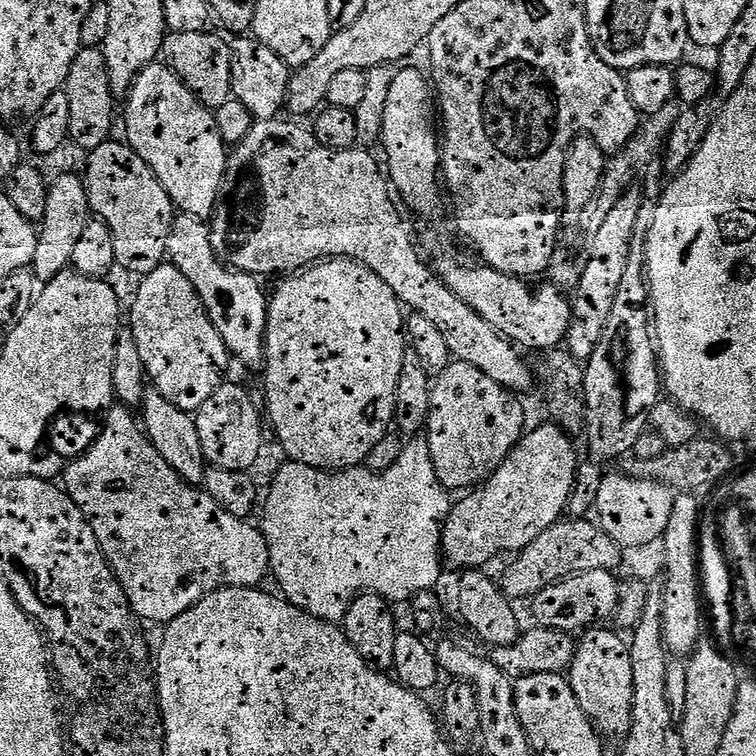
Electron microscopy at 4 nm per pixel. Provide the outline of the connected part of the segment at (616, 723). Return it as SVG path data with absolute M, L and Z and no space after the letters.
M593 626L587 629L579 637L566 679L578 698L578 706L582 706L585 714L592 719L592 727L597 732L605 737L627 736L632 725L634 673L630 667L630 654L625 637L623 640L622 637L607 632L604 626Z

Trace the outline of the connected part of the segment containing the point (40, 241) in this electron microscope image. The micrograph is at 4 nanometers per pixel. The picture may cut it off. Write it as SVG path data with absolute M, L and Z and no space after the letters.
M64 172L61 176L51 177L46 198L46 214L38 224L36 249L30 265L41 282L53 280L58 274L69 271L74 258L74 248L89 219L88 189L84 187L83 179L72 172Z

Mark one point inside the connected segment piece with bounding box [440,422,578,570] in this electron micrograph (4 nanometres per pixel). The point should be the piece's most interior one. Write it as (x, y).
(529, 491)

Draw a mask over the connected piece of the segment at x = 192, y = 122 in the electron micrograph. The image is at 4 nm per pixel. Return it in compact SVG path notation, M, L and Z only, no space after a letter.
M153 62L136 76L126 97L128 105L124 108L124 132L127 144L136 151L138 158L150 166L150 170L162 182L166 194L172 199L173 209L185 216L196 216L202 221L211 217L218 186L222 186L224 171L228 165L229 149L222 134L218 134L213 109L208 108L196 95L177 78L171 68L160 62Z

